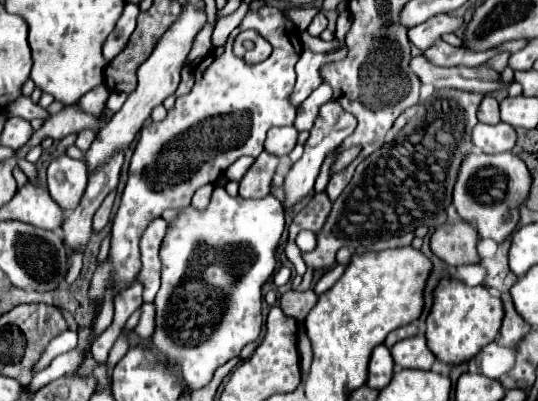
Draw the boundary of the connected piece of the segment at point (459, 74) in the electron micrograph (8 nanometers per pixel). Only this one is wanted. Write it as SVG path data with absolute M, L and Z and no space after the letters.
M414 56L410 60L410 70L424 82L424 84L434 84L438 90L440 88L456 88L464 92L482 92L490 94L498 88L500 74L498 72L476 72L476 68L440 68L430 64L424 56Z

